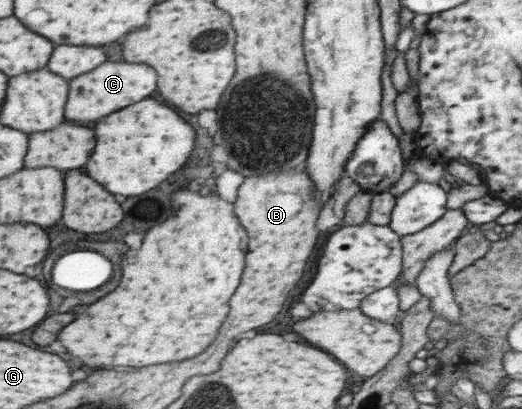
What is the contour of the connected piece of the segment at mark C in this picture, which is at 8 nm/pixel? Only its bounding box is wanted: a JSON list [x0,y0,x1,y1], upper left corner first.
[67,63,157,123]

